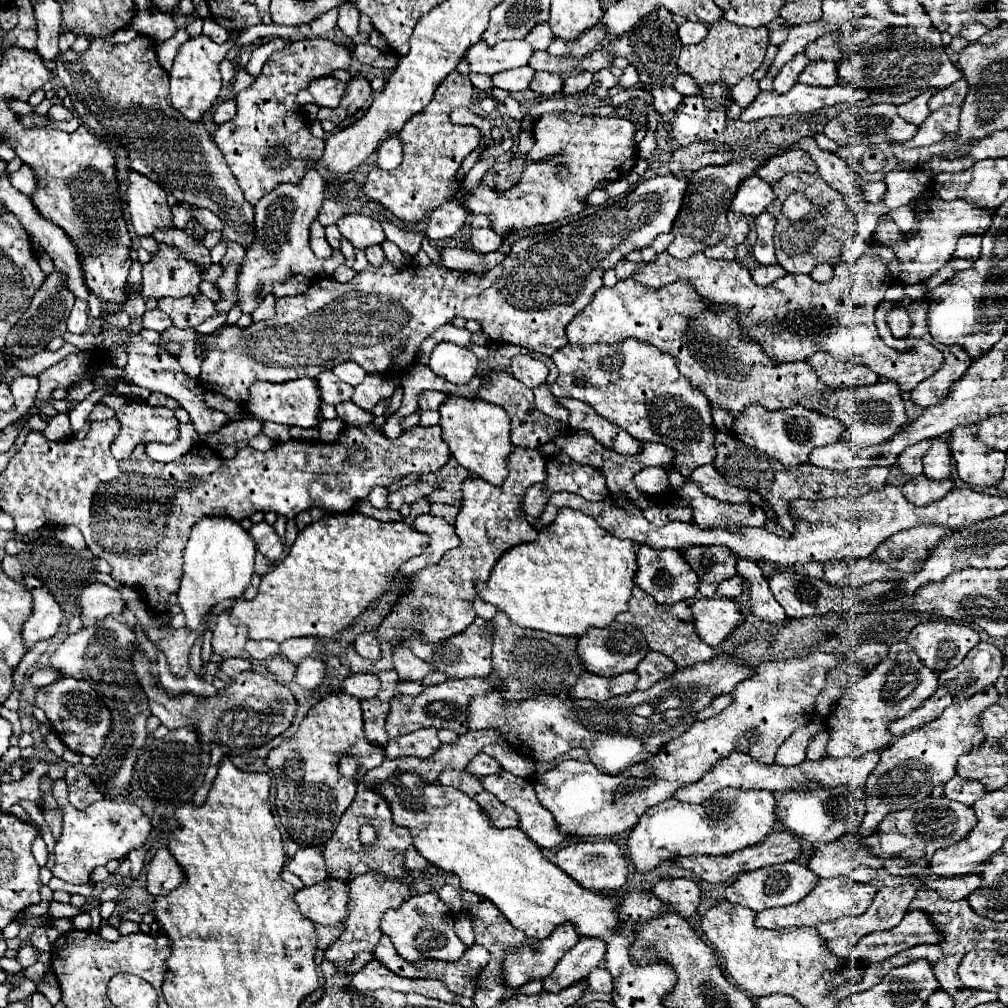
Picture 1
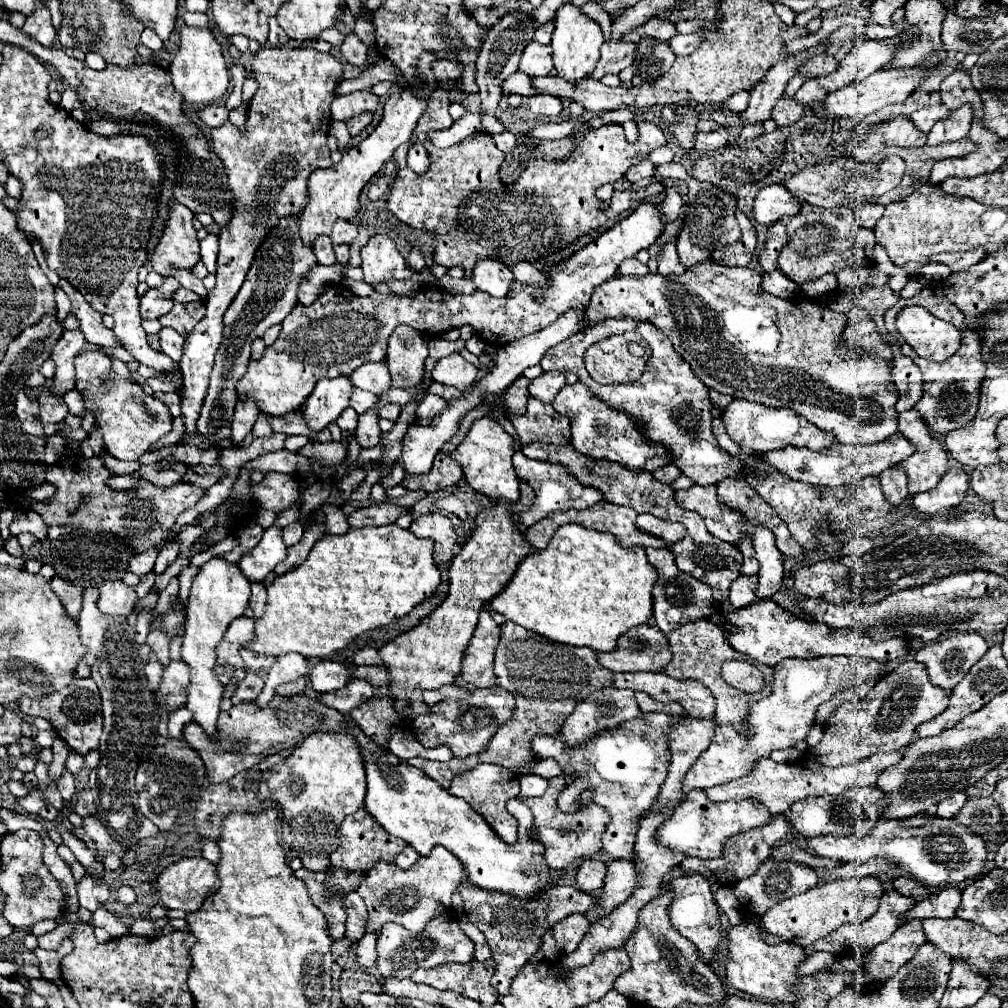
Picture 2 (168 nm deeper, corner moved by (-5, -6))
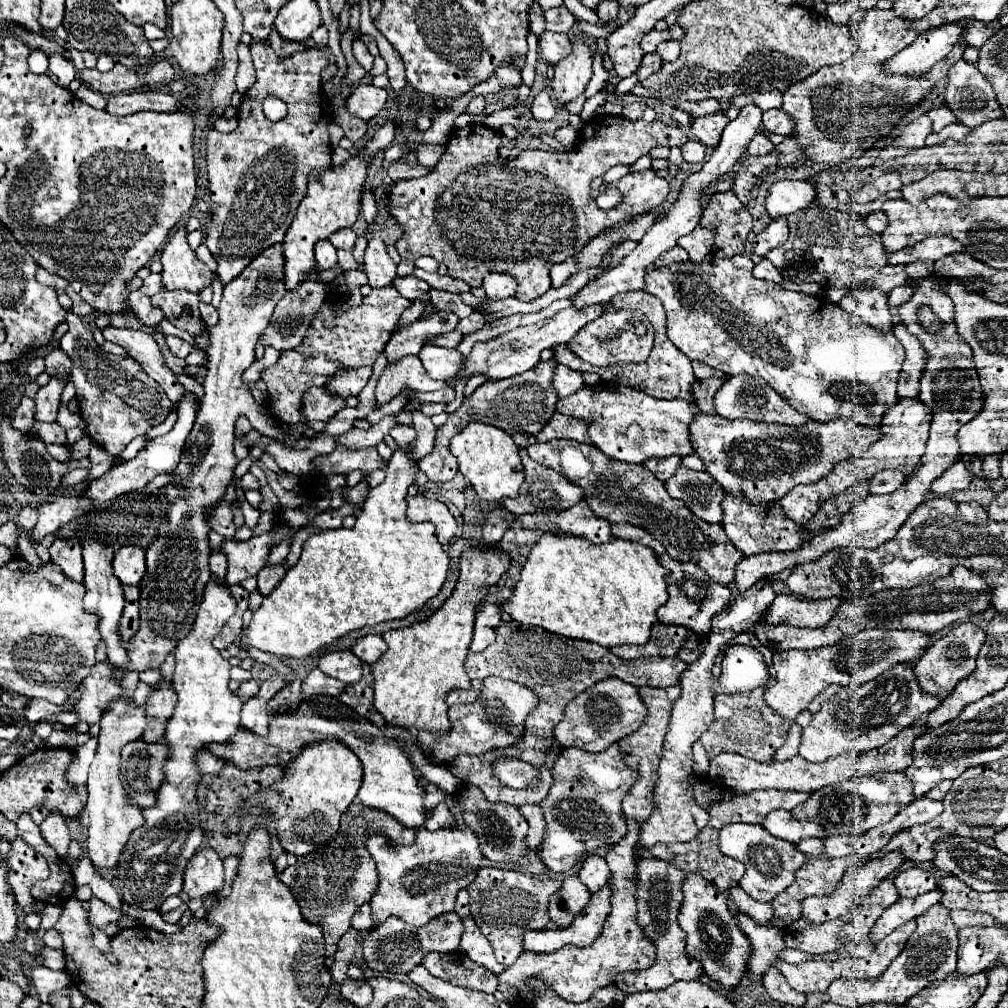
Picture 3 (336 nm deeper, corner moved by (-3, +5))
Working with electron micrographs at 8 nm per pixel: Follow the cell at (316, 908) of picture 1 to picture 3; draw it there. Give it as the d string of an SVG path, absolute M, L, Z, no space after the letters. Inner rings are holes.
M362 904L358 908L358 912L354 912L352 916L352 926L360 932L364 930L370 930L372 928L372 916L370 916L370 904Z

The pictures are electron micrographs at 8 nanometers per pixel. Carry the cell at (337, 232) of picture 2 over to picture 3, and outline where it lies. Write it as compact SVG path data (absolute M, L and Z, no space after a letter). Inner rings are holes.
M340 228L340 232L334 232L334 234L330 236L330 242L332 242L336 248L344 248L344 250L352 250L354 240L356 240L354 228Z

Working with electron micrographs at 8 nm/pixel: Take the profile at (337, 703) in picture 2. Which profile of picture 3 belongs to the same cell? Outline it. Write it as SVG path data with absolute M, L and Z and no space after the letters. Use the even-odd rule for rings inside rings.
M318 668L312 670L302 682L302 698L310 698L314 694L338 696L338 680L322 674Z

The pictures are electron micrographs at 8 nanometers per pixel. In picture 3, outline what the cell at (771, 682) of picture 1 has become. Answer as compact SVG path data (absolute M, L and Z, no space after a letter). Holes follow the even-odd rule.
M864 630L838 640L834 646L816 650L776 650L772 657L776 679L764 692L764 702L786 722L794 724L798 714L830 684L858 686L874 680L880 672L886 672L898 662L914 662L928 646L928 638L928 634L912 630Z

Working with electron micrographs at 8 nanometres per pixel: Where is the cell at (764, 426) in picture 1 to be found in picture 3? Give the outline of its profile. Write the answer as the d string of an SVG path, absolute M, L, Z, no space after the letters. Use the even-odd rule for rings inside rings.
M730 376L724 382L724 386L716 392L714 404L718 414L728 420L754 420L754 422L780 424L780 426L802 426L810 420L806 414L800 414L786 400L782 400L782 396L776 390L772 390L762 378L754 378L754 376Z

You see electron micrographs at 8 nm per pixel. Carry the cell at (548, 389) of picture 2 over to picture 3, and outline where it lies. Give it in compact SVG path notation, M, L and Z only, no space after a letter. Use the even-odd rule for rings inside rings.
M556 364L554 376L552 376L552 388L558 394L558 398L570 396L582 386L584 386L584 382L582 382L580 372L576 372L576 370L572 370L572 368L564 366L564 364Z

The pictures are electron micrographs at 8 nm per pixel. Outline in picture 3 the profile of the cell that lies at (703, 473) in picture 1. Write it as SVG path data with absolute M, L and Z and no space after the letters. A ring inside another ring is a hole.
M726 494L722 500L722 508L724 508L722 528L726 536L732 540L732 544L744 556L754 556L762 552L778 552L778 550L786 552L786 550L802 548L804 544L804 528L798 522L786 518L782 506L776 500L752 504L750 500L746 500L744 494L738 494L738 496Z

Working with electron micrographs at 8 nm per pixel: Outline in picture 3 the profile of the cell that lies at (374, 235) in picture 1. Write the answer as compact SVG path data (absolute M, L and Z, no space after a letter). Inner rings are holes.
M372 238L368 242L366 254L364 254L364 264L366 264L368 284L372 288L388 286L396 278L396 264L386 252L386 242L380 238Z

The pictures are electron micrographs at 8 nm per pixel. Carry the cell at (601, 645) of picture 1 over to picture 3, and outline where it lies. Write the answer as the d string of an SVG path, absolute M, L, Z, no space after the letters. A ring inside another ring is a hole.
M660 624L652 626L652 636L642 646L614 646L610 652L622 660L634 658L650 658L650 656L676 656L678 648L686 640L688 628L674 626L674 624Z

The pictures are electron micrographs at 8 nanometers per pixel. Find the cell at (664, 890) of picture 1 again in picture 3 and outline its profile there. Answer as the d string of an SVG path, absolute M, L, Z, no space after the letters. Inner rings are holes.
M696 872L686 874L682 882L682 892L684 900L680 906L678 924L686 932L686 952L702 964L704 974L708 978L724 984L726 988L736 986L746 970L746 960L750 956L750 942L738 928L734 914L728 910L726 896L718 888L714 888L714 884L702 880L702 876Z

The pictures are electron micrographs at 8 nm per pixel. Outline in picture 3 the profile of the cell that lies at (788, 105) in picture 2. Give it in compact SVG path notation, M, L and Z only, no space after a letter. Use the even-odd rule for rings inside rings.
M784 108L766 110L764 118L762 118L762 124L768 132L774 132L774 134L788 136L788 134L794 132L794 118Z

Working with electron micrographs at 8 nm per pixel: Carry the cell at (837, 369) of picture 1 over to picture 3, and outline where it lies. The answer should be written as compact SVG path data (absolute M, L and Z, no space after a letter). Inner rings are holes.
M852 290L840 300L840 306L854 316L860 316L870 326L888 332L892 328L886 294L878 290Z

